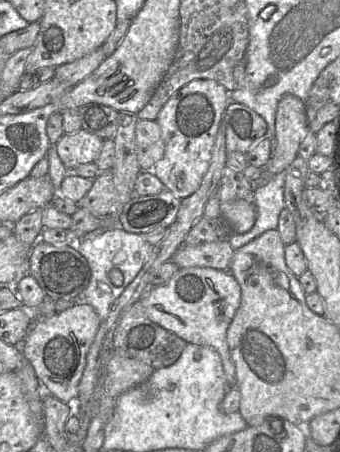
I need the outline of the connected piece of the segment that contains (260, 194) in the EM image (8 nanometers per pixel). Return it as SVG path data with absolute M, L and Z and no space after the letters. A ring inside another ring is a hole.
M285 171L270 178L264 185L254 188L252 202L256 206L256 221L253 227L243 234L231 234L229 242L236 250L260 236L267 230L276 229L278 217L284 203Z

